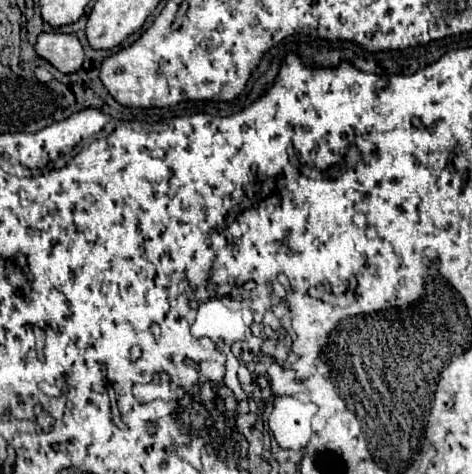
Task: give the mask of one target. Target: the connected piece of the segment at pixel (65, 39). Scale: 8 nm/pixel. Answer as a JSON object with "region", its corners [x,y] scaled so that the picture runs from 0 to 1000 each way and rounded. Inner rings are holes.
{"region":[[[85,72],[76,89],[76,110],[131,156],[165,152],[178,131],[174,97],[153,72]]]}

